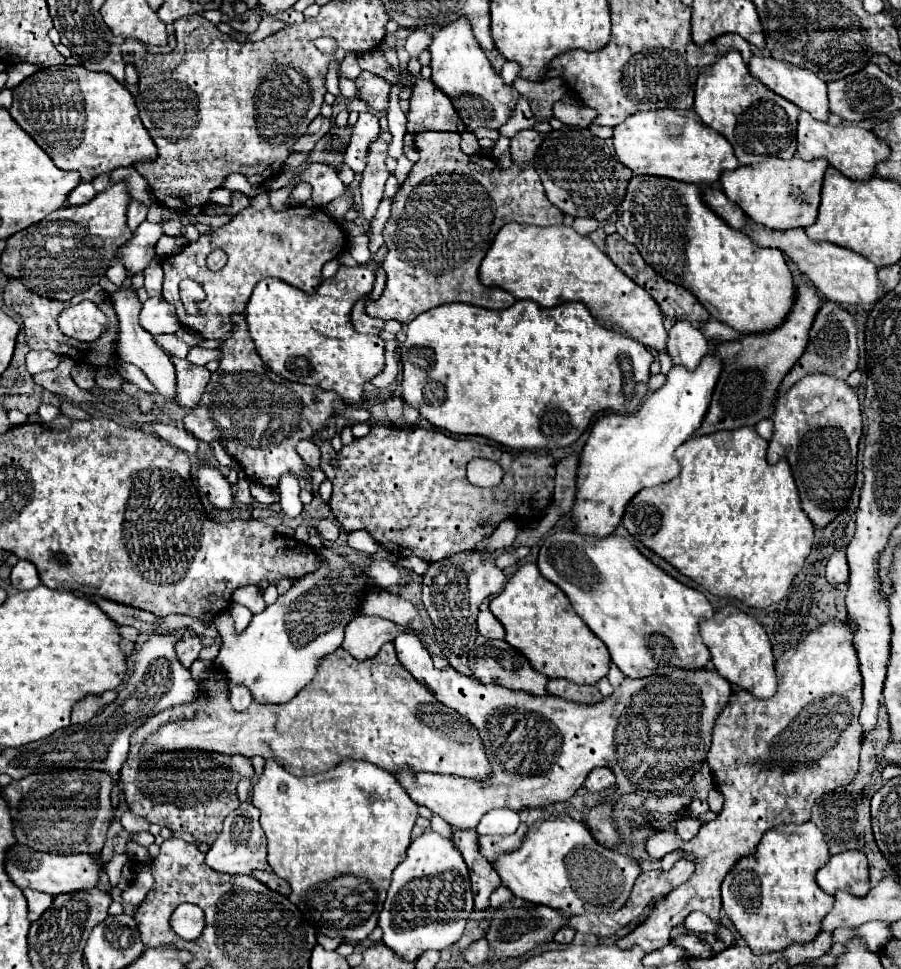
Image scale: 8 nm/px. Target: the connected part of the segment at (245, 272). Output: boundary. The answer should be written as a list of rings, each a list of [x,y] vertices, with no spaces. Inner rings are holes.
[[[251,206],[239,212],[229,224],[217,228],[211,236],[203,234],[197,242],[187,244],[179,254],[163,260],[165,280],[163,280],[163,298],[177,308],[179,322],[185,328],[191,328],[201,338],[227,338],[233,328],[231,316],[243,314],[245,304],[261,278],[279,278],[307,294],[315,294],[321,284],[321,268],[325,262],[339,256],[345,250],[345,238],[341,228],[321,210],[307,206],[293,206],[283,212],[275,212],[273,208],[265,208],[261,212]],[[221,248],[227,250],[229,262],[223,270],[211,272],[205,266],[205,258],[211,250]],[[183,278],[199,280],[205,288],[207,298],[197,302],[199,314],[191,316],[185,312],[179,300],[179,282]]]

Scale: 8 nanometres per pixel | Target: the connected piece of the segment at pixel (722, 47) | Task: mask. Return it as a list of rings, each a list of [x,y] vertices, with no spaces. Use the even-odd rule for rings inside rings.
[[[737,34],[719,36],[719,38],[715,40],[715,46],[717,46],[717,50],[719,50],[719,56],[723,56],[723,54],[727,54],[727,52],[731,52],[731,50],[741,52],[745,64],[749,64],[749,60],[751,60],[751,56],[753,56],[751,44],[747,44],[747,42],[745,42],[741,36],[737,36]]]

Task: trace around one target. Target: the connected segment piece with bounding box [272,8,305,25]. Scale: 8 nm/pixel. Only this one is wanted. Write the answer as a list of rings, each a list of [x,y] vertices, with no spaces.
[[[290,8],[281,14],[275,14],[272,17],[274,19],[283,20],[290,25],[300,24],[305,19],[304,14],[296,11],[294,8]]]

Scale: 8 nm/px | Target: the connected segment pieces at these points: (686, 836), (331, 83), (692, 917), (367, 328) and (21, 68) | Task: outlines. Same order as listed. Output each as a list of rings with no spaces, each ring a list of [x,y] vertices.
[[[687,816],[687,818],[681,818],[679,822],[677,822],[677,834],[679,834],[679,838],[681,840],[691,840],[697,832],[699,832],[699,828],[703,826],[703,822],[699,820],[699,818],[695,818],[695,816]]]
[[[331,60],[331,68],[327,72],[327,88],[331,94],[337,94],[339,96],[339,86],[337,86],[337,72],[341,68],[341,62],[337,60]]]
[[[691,912],[691,914],[685,918],[683,924],[685,924],[685,928],[687,928],[689,932],[693,932],[693,934],[719,934],[725,946],[731,946],[731,944],[735,942],[733,934],[731,934],[725,926],[715,924],[715,922],[713,922],[707,914],[703,914],[703,912]]]
[[[359,300],[355,306],[353,306],[353,312],[351,312],[351,322],[355,326],[357,332],[361,334],[375,334],[379,336],[381,330],[383,330],[383,320],[377,320],[377,318],[371,318],[365,314],[365,306],[363,306],[365,300]]]
[[[15,64],[9,68],[9,80],[7,80],[7,88],[15,88],[19,82],[23,82],[25,78],[29,78],[31,74],[35,74],[37,70],[41,70],[41,66],[37,64]]]

